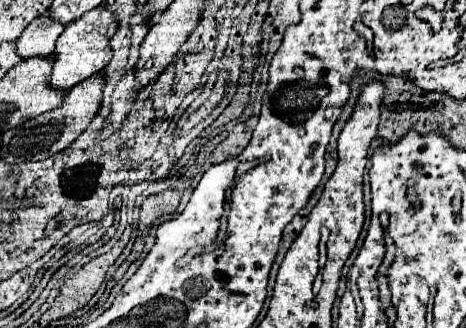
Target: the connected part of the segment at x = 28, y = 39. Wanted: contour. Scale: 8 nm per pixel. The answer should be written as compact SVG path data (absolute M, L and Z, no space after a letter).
M36 17L16 41L16 53L22 59L30 57L50 57L54 53L54 43L64 31L64 25L52 21L50 17Z

